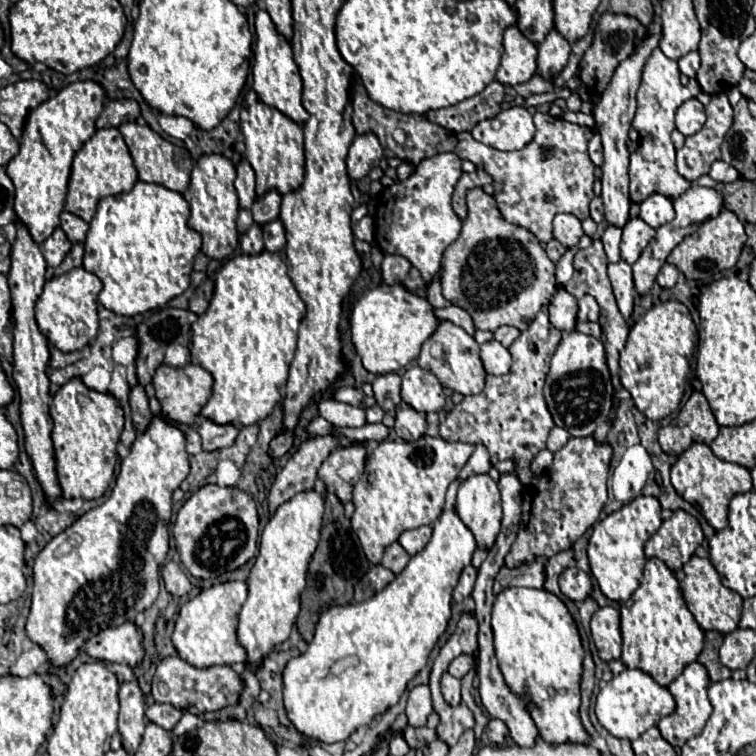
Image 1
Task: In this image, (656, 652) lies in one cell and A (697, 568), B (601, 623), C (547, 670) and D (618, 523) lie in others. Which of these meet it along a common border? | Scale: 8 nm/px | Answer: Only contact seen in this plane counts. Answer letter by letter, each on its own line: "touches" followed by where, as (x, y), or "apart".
A: touches (687, 604)
B: touches (620, 633)
C: apart
D: touches (639, 583)

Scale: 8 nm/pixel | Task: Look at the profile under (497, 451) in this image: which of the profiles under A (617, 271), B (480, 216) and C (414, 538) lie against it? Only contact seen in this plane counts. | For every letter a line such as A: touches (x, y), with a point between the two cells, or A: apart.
A: apart
B: touches (533, 318)
C: apart

